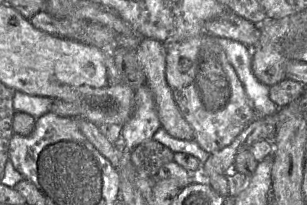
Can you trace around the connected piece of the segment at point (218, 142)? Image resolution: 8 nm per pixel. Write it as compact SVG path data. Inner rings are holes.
M209 34L166 46L166 81L183 117L193 128L194 140L209 154L227 147L255 119L256 111L225 51Z

